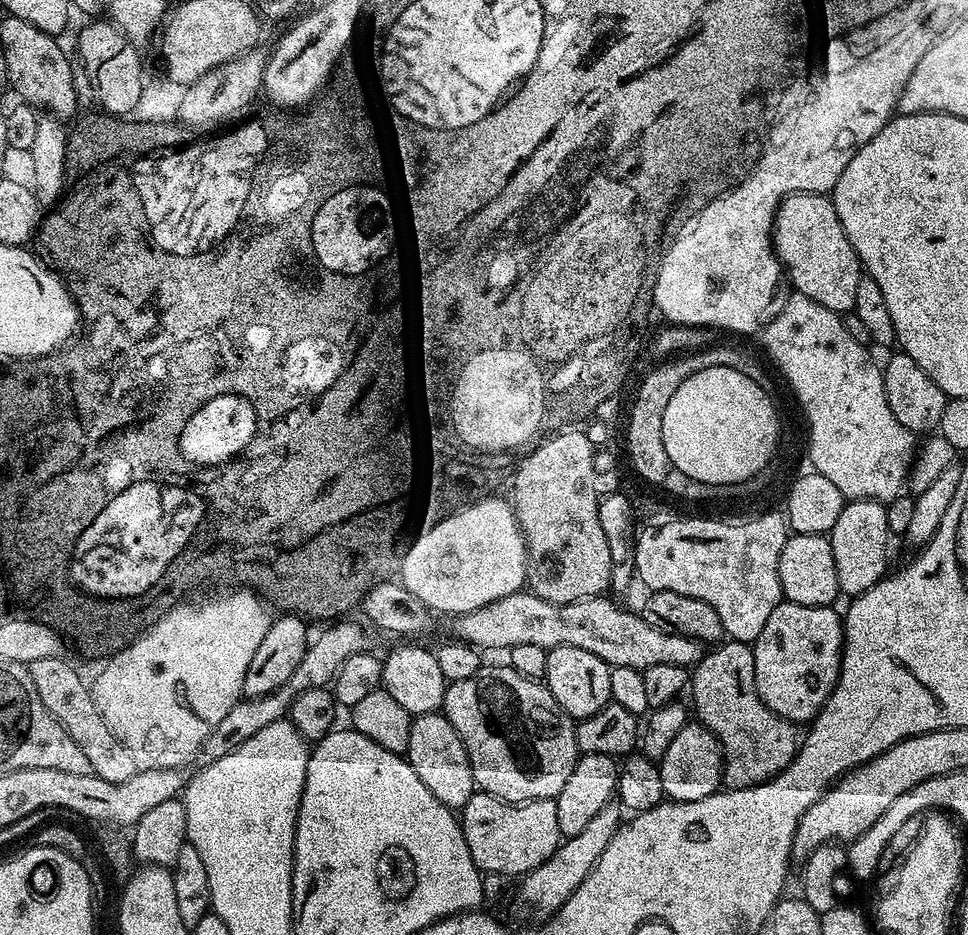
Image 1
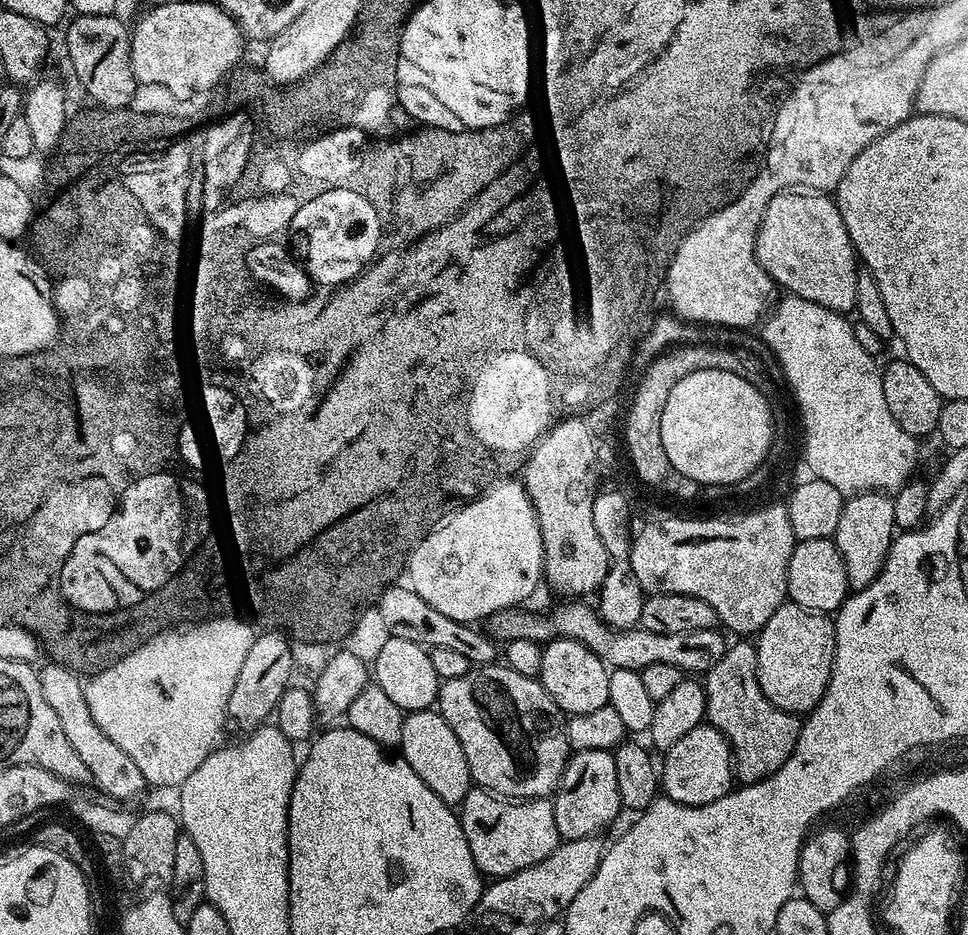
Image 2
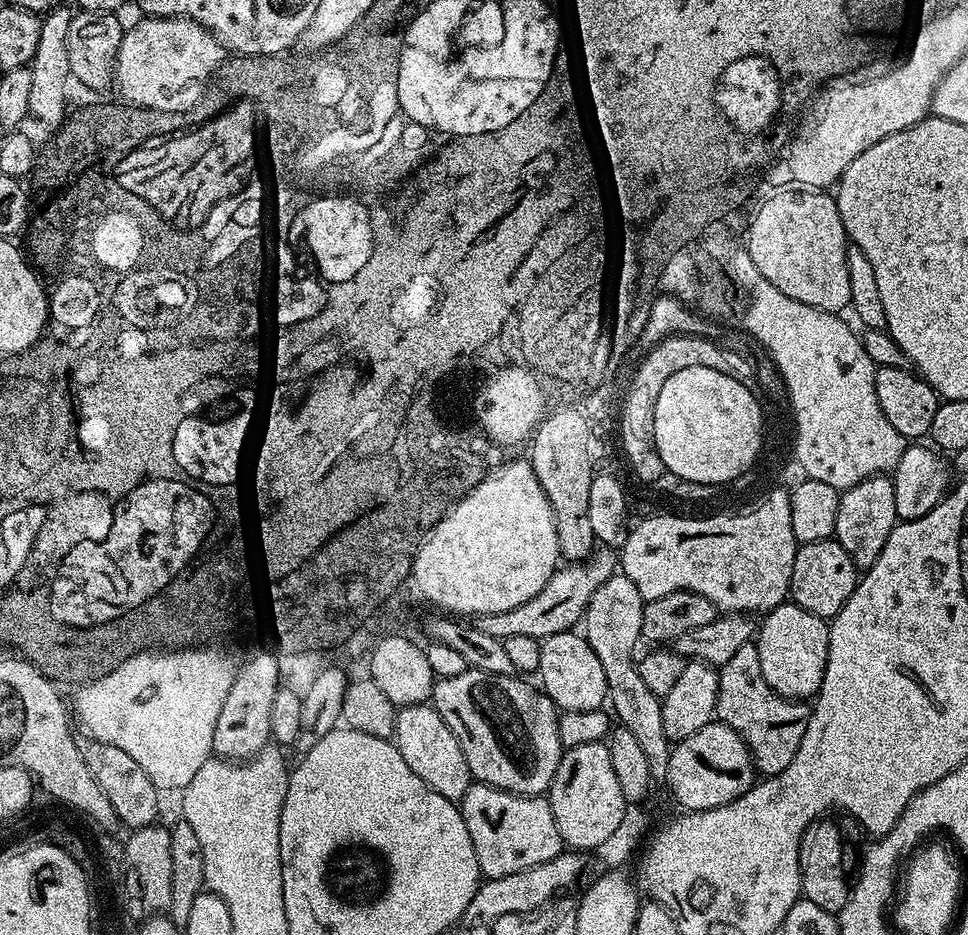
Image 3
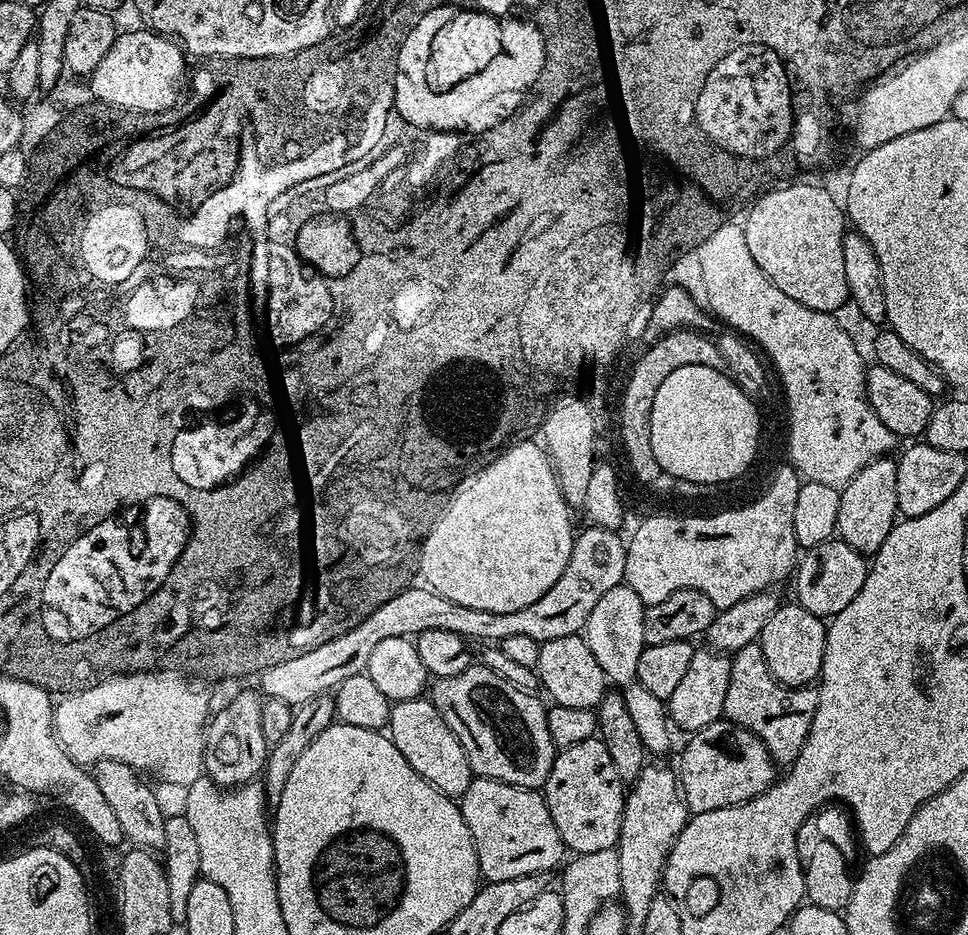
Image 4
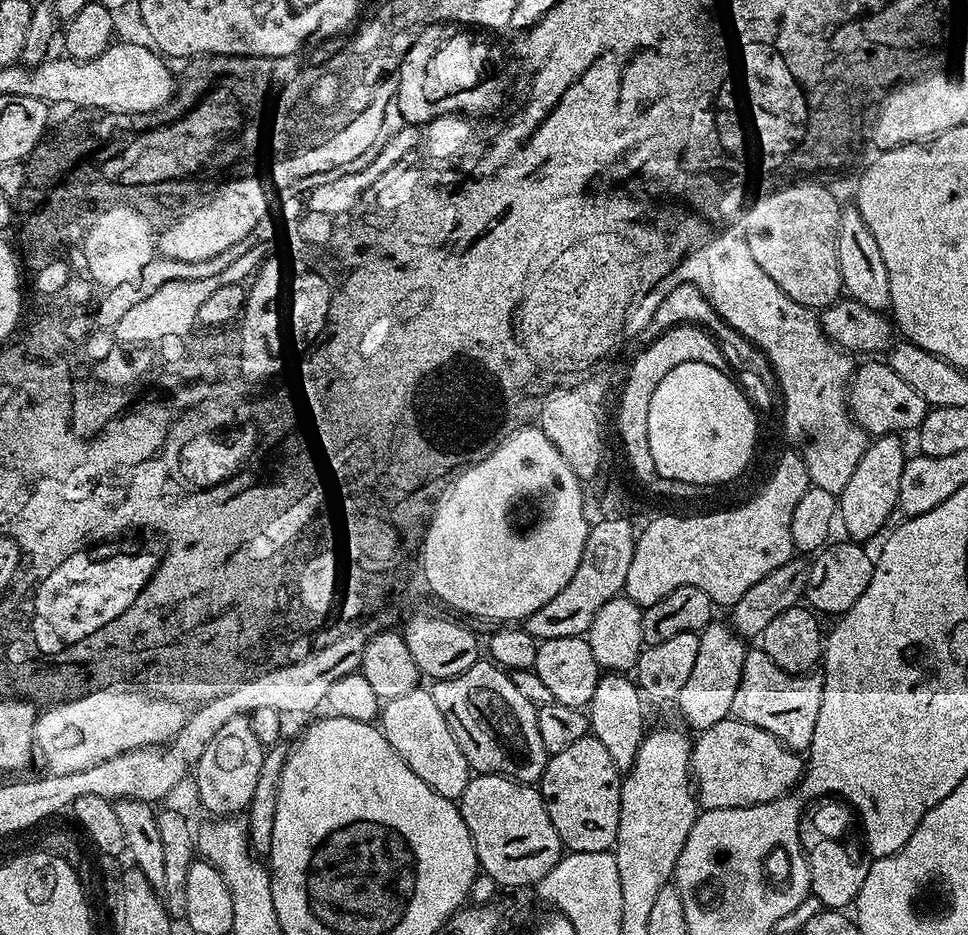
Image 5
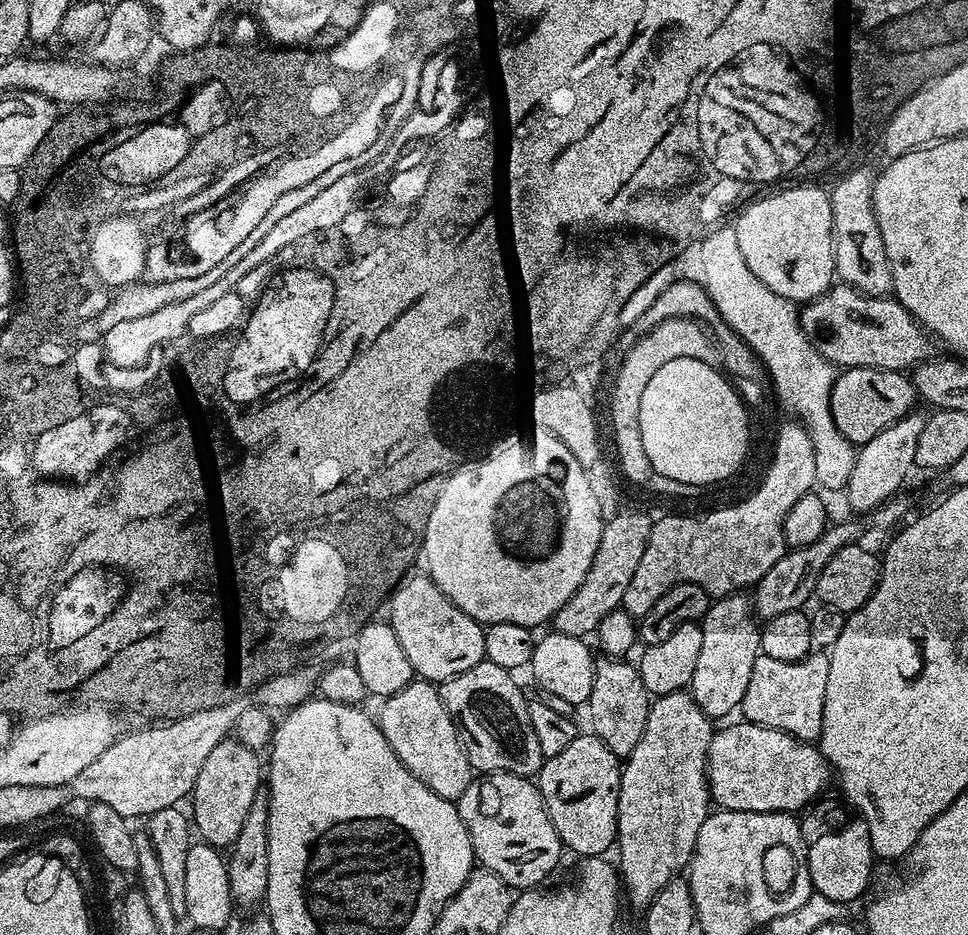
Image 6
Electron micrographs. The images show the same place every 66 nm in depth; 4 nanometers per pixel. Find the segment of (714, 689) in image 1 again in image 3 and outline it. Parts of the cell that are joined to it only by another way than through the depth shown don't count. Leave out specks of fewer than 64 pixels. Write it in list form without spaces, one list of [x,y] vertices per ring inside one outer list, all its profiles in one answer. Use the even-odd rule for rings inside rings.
[[[755,643],[747,644],[734,653],[730,662],[719,665],[718,702],[715,719],[730,726],[730,730],[744,739],[752,755],[753,765],[761,777],[782,774],[798,754],[798,742],[806,734],[809,705],[802,700],[787,700],[770,690],[770,682],[762,678],[762,665],[758,663]]]

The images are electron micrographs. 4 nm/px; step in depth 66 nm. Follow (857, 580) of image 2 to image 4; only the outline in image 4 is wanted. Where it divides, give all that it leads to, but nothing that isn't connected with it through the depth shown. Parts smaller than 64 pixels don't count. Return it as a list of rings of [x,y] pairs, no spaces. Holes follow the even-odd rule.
[[[892,458],[871,460],[840,489],[836,523],[839,539],[845,540],[851,548],[859,552],[876,553],[882,542],[886,542],[886,534],[890,534],[890,530],[898,523],[897,506],[896,460]]]

